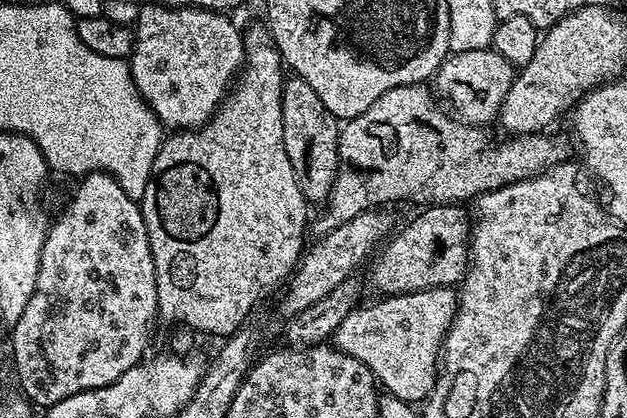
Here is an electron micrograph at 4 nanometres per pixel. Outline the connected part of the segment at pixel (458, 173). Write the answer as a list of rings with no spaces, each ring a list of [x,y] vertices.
[[[423,84],[393,88],[385,92],[381,100],[373,100],[361,116],[342,123],[336,176],[325,201],[327,211],[319,218],[320,231],[337,228],[366,210],[386,207],[386,202],[403,202],[406,198],[423,202],[419,204],[463,204],[466,198],[478,199],[480,194],[533,178],[564,161],[562,148],[547,132],[516,134],[508,137],[508,142],[491,146],[480,127],[460,122],[440,105],[436,95],[427,88]]]

